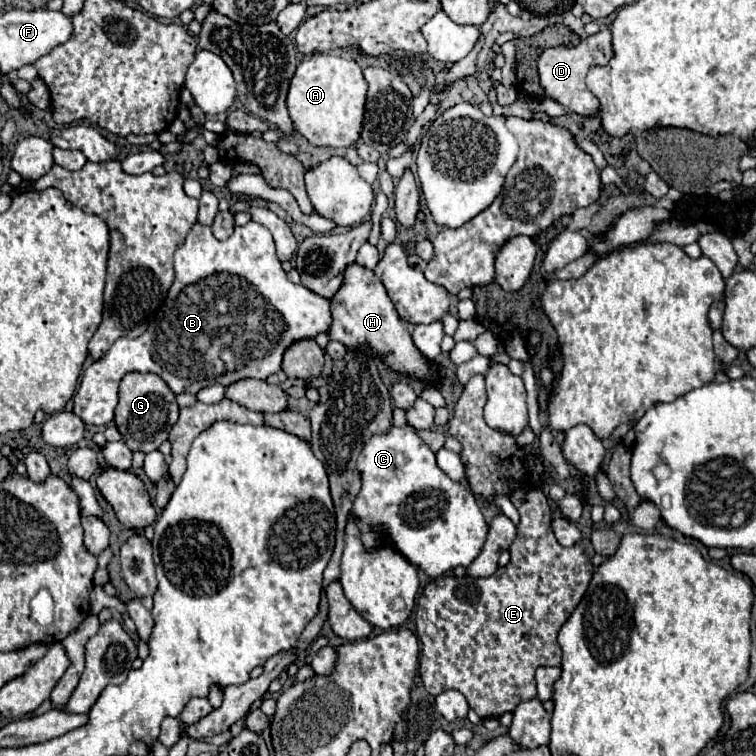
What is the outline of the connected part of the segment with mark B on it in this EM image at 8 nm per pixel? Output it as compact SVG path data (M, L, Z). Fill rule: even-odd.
M249 221L243 227L235 227L229 239L217 241L211 233L211 227L195 223L187 235L187 241L175 251L175 281L169 289L165 311L153 325L149 325L149 329L141 337L117 339L105 357L93 361L85 369L81 385L73 397L73 413L87 425L109 425L119 403L119 381L131 371L157 373L175 395L197 393L215 383L229 387L247 377L267 379L271 373L281 371L283 353L295 341L315 339L319 333L327 333L329 327L331 299L325 299L309 291L307 287L295 285L287 279L275 253L273 237L263 225Z

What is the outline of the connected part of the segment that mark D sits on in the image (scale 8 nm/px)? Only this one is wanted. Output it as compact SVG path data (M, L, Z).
M603 29L587 39L583 39L575 47L549 47L543 49L537 57L537 71L539 71L539 85L547 97L559 101L565 109L571 109L579 115L597 115L599 99L587 89L585 75L591 65L605 65L611 59L611 31Z

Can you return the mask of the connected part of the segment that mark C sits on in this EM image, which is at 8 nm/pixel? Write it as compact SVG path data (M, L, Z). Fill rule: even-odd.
M405 425L405 427L393 427L387 435L375 435L375 437L371 437L371 441L369 441L369 443L361 449L361 453L359 453L357 469L363 473L363 487L361 487L361 491L359 491L359 497L355 499L353 515L359 519L359 529L361 529L361 533L363 533L363 541L365 541L365 545L367 545L367 549L377 547L377 545L381 543L381 537L387 537L389 543L395 545L395 549L399 549L399 553L403 553L413 565L421 567L431 579L441 577L445 571L455 569L457 565L467 567L467 565L479 555L479 551L481 551L481 547L483 547L483 543L485 543L485 537L487 537L487 523L485 523L485 519L483 519L483 515L481 515L481 509L479 509L479 505L477 505L477 501L475 501L471 489L465 487L463 483L455 483L455 481L451 481L451 479L437 467L435 453L433 453L433 451L419 439L419 435L415 433L415 429L413 429L411 425Z

